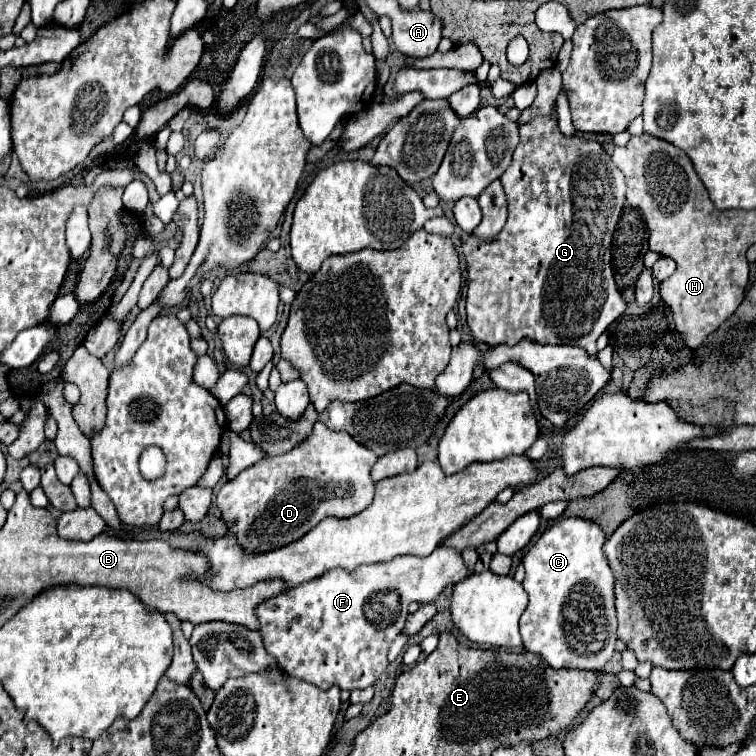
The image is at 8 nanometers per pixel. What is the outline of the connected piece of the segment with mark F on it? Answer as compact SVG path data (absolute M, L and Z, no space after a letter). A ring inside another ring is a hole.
M437 547L427 557L395 557L385 563L361 565L351 573L335 569L331 573L325 573L319 581L287 589L279 597L263 601L255 611L261 621L259 631L263 633L265 649L277 659L279 667L285 673L313 683L319 689L331 689L333 685L347 691L365 689L373 685L385 671L389 645L405 625L409 603L433 603L445 587L463 581L467 575L469 569L461 553L447 547Z

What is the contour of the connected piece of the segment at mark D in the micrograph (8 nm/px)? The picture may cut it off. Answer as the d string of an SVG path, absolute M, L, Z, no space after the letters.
M315 421L311 435L289 453L261 459L221 487L217 495L217 507L221 511L221 519L227 523L225 535L233 535L239 547L243 547L243 551L247 553L265 553L301 539L325 517L353 517L359 511L367 509L373 501L375 485L369 473L375 461L377 455L371 453L371 449L359 445L349 433L331 431L321 421Z

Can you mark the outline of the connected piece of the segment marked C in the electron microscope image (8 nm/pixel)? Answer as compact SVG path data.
M577 517L561 519L553 523L523 557L523 567L527 573L523 589L529 595L529 605L519 619L523 649L539 655L553 669L565 667L565 669L601 671L615 651L617 621L613 597L613 573L603 553L605 539L607 537L599 529L599 525L591 521L583 521Z

